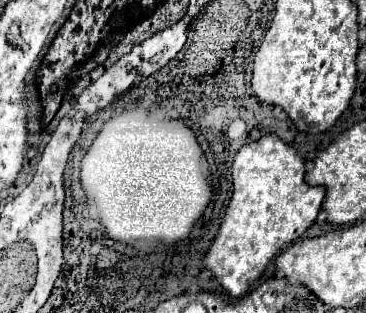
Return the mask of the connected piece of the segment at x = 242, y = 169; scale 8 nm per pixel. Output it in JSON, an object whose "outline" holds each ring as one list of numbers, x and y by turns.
{"outline":[[274,133,242,145,236,153,232,165,234,195,218,235,204,257,204,267,214,273,232,297,248,293,250,283,264,273,272,257,292,245,316,221,326,197,326,187,310,187,306,183,304,163,306,161,300,151,294,145,284,143]]}

